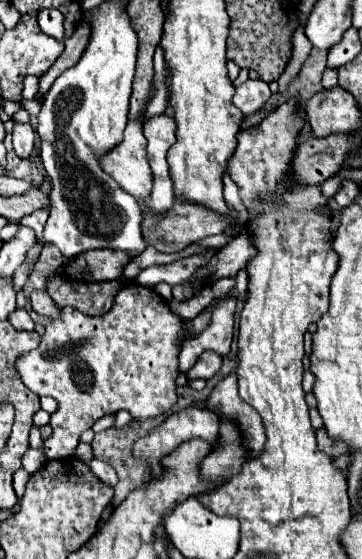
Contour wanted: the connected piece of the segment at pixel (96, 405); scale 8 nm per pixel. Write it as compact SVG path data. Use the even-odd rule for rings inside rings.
M124 285L124 289L116 295L112 309L102 317L84 315L72 307L64 307L60 319L50 321L46 333L36 351L18 361L18 371L24 385L36 395L50 395L58 401L58 411L52 415L54 431L44 441L44 453L48 459L68 459L74 455L76 445L80 443L80 435L90 429L102 415L116 413L126 409L134 419L148 419L166 413L176 403L174 379L178 375L178 353L182 339L182 319L174 315L164 299L148 287L142 285Z

